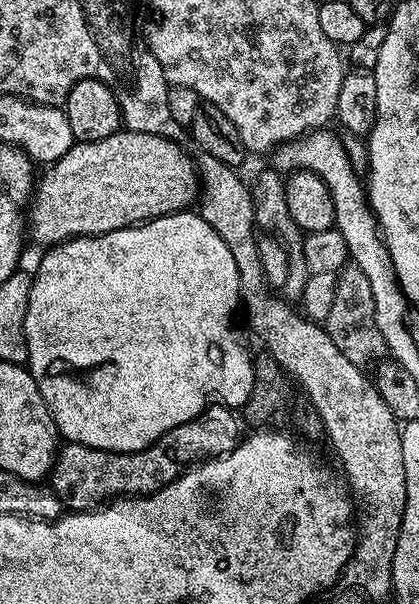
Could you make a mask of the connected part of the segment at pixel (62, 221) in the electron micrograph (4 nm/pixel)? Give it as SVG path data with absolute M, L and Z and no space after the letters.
M128 129L116 131L111 137L103 137L103 141L74 142L61 159L44 168L45 176L36 180L27 208L28 238L48 249L64 243L66 239L111 233L146 223L149 219L158 219L160 215L173 215L192 208L199 199L199 176L194 160L191 155L189 159L181 145L176 139Z

